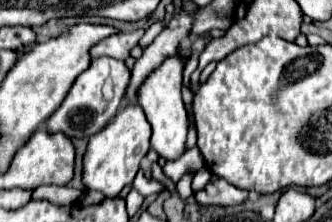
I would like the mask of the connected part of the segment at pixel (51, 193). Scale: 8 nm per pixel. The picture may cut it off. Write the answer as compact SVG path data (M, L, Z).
M39 187L33 191L33 199L49 199L55 205L73 205L81 197L79 189L73 187Z

